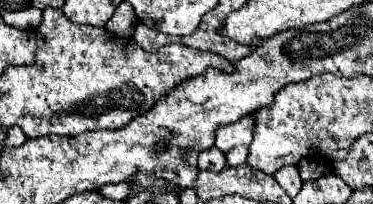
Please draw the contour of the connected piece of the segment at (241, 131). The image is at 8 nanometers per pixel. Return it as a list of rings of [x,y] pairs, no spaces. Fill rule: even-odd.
[[[250,115],[242,117],[236,123],[230,125],[220,125],[216,129],[216,141],[214,147],[218,147],[220,151],[230,151],[236,145],[250,145],[250,135],[252,135],[252,127],[250,127]]]

